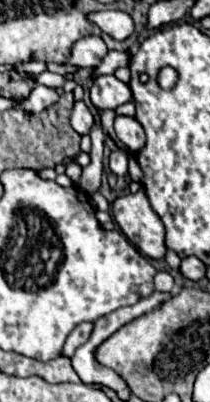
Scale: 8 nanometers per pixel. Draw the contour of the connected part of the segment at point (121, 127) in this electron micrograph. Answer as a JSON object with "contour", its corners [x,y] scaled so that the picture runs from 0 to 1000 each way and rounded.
{"contour":[[[557,286],[548,291],[548,331],[586,351],[586,361],[605,371],[624,371],[633,381],[652,381],[690,361],[690,326],[633,291]]]}

